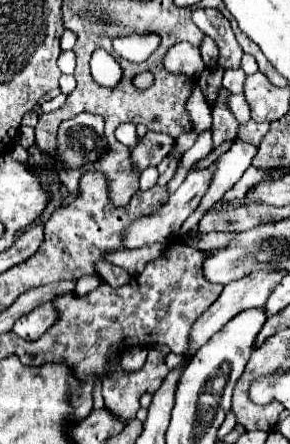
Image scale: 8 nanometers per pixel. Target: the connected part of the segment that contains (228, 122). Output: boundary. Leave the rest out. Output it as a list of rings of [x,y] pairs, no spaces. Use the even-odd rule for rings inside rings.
[[[219,89],[217,99],[213,101],[211,109],[213,109],[213,127],[211,127],[211,135],[213,135],[213,149],[217,149],[219,145],[223,145],[225,141],[233,141],[237,135],[237,119],[233,117],[233,113],[229,113],[229,107],[225,105],[227,97],[231,93],[227,89]]]

